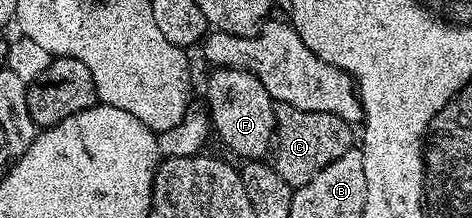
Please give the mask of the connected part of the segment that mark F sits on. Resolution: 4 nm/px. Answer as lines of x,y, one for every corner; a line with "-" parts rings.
220,66
207,78
209,122
219,138
242,160
263,160
272,153
275,141
275,102
265,92
265,84
250,70

